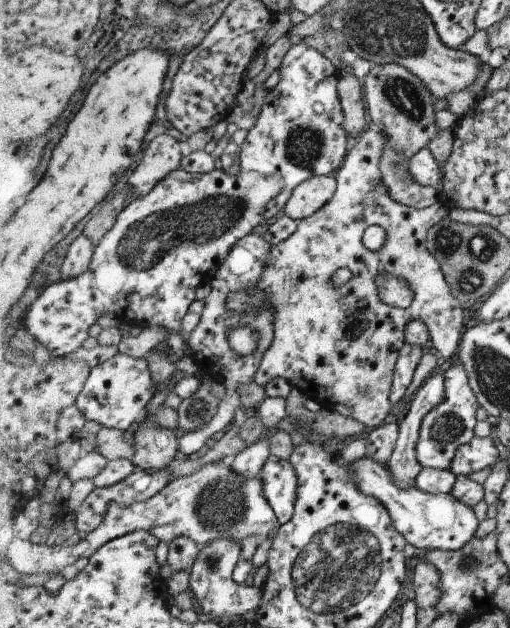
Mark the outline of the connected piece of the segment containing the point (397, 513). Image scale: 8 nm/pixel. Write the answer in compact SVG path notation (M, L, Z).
M366 458L354 463L354 473L359 488L371 496L377 497L390 511L395 528L401 533L409 544L412 544L417 553L429 550L461 550L468 545L477 533L479 527L478 515L470 506L456 499L452 494L424 493L416 484L409 488L399 488L387 465L379 463L372 458Z

